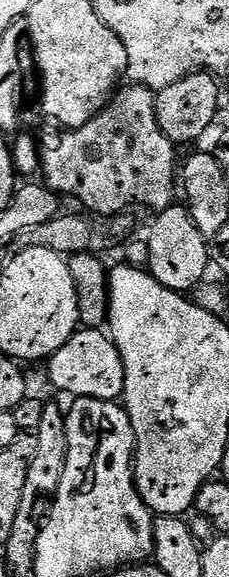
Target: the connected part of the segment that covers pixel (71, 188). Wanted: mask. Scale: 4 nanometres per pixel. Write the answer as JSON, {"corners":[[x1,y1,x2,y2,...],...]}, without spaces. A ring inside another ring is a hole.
{"corners":[[136,85,122,86,120,90,110,98,105,108,103,108,94,119,74,126,74,128,74,131,65,131,62,135,57,131,53,131,50,135,43,136,41,143,39,139,39,167,42,172,45,170,45,176,43,176,44,182,53,191,60,193,62,196,70,195,71,198,78,199,87,210,94,211,95,214,101,215,100,217,108,217,121,212,128,212,130,209,136,208,136,203,142,203,143,206,150,207,153,213,160,213,168,209,168,207,174,206,173,179,175,183,175,172,179,167,179,159,177,163,176,157,173,156,175,144,166,137,163,133,163,129,159,125,159,121,157,120,157,96,154,92,150,91,149,88,138,87]]}

